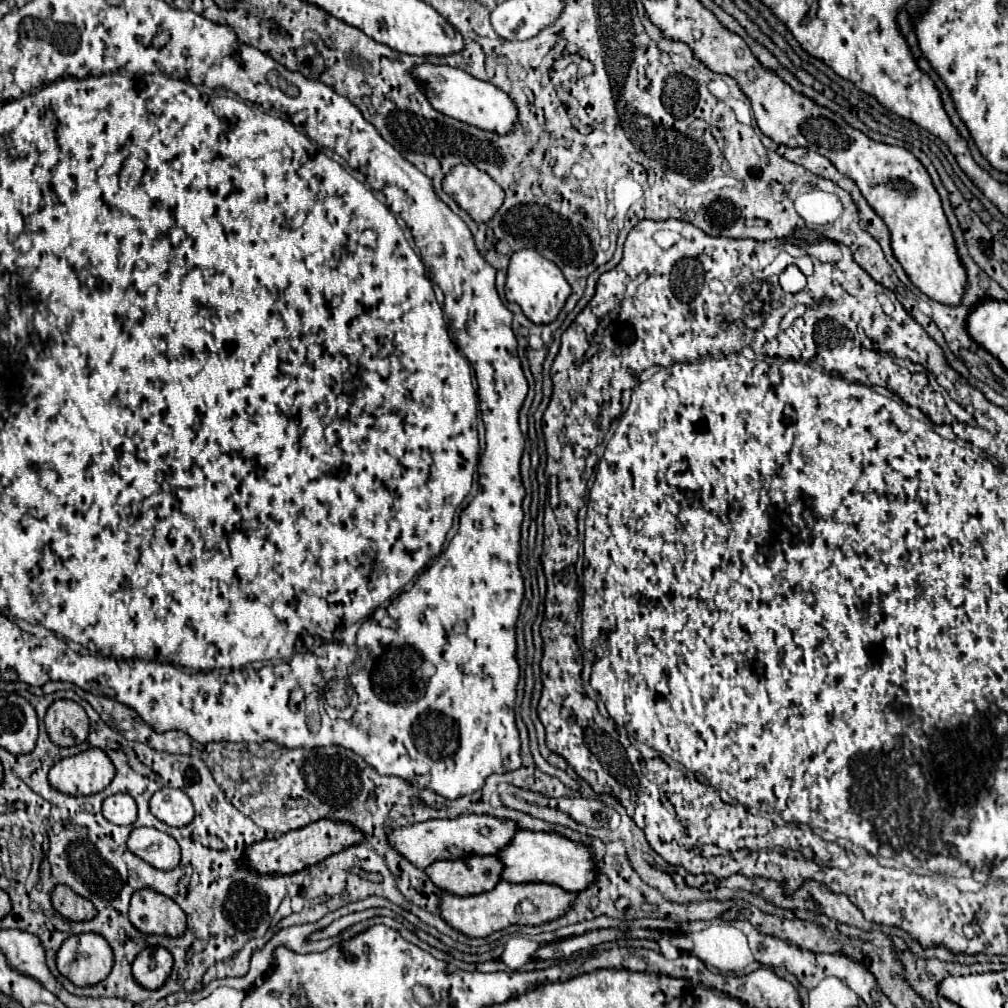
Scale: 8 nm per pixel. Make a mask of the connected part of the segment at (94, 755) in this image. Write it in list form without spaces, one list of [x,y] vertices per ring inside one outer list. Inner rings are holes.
[[[101,749],[57,761],[49,771],[49,785],[65,795],[93,795],[109,787],[115,777],[111,759]]]

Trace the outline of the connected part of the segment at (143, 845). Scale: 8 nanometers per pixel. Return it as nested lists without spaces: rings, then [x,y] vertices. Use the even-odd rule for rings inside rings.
[[[149,827],[133,829],[127,841],[127,847],[147,865],[153,865],[155,869],[161,869],[161,871],[175,869],[181,859],[177,841],[171,835]]]

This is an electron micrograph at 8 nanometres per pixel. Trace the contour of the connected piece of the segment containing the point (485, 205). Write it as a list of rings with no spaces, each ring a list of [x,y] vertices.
[[[455,165],[443,177],[443,191],[477,223],[489,221],[505,199],[503,189],[475,165]]]

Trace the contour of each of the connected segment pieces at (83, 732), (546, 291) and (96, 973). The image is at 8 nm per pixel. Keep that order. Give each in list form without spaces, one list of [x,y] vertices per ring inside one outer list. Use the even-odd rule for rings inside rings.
[[[55,701],[45,715],[49,739],[59,747],[73,747],[87,739],[89,717],[75,701]]]
[[[521,249],[511,255],[511,261],[507,267],[505,297],[507,297],[507,301],[517,303],[523,309],[527,319],[531,319],[537,325],[545,325],[545,323],[555,321],[555,317],[563,309],[569,295],[571,295],[571,287],[565,281],[559,267],[555,263],[547,261],[535,249]]]
[[[95,933],[71,935],[57,951],[57,969],[77,987],[97,985],[113,967],[113,951],[109,943]]]

